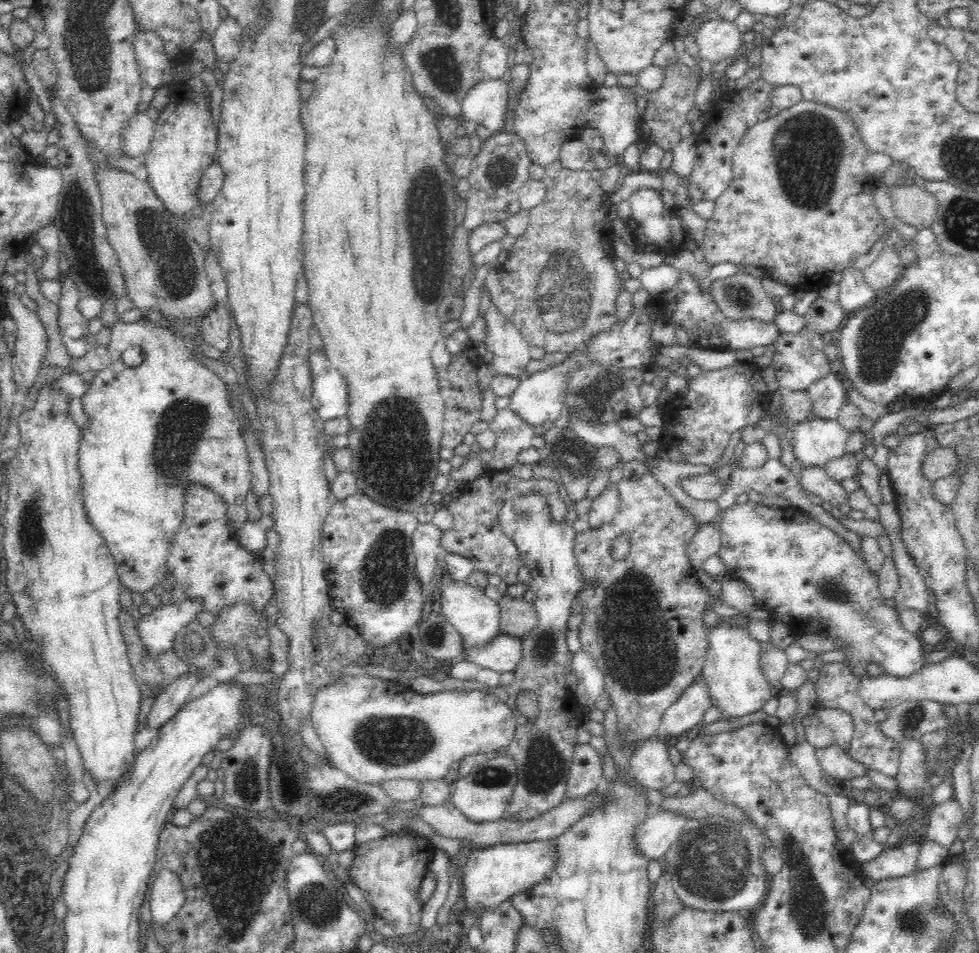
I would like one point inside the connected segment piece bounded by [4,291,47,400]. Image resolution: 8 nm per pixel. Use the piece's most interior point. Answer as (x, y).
(30, 347)

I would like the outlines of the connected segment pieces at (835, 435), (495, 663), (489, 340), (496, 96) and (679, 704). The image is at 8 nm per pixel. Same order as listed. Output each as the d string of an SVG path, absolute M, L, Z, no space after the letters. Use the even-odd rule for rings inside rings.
M818 417L815 419L792 424L793 453L795 459L805 468L823 467L831 460L844 456L847 453L847 443L851 436L837 419L826 420Z
M498 633L492 640L463 650L461 658L499 672L513 672L521 657L521 639Z
M483 289L481 315L486 321L486 348L494 358L492 368L497 375L512 376L520 381L526 376L526 368L530 362L529 344L514 325L502 319L492 305L490 295Z
M487 77L473 84L461 103L465 120L482 124L492 134L502 131L509 99L508 84L504 78Z
M701 676L672 706L661 719L662 734L671 740L683 737L687 730L703 725L703 716L711 707L708 691Z

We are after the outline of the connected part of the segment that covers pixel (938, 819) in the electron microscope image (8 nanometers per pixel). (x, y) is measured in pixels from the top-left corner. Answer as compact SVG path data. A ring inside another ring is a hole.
M952 797L949 801L938 805L930 819L924 837L950 849L959 840L958 834L963 820L960 804Z

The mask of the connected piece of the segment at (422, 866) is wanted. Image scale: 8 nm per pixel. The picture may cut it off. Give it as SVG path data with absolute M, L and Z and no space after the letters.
M390 832L378 840L355 844L353 850L349 880L362 890L374 915L392 926L395 937L421 929L423 903L420 900L420 886L429 871L428 865L434 860L436 846L424 836L410 832Z

